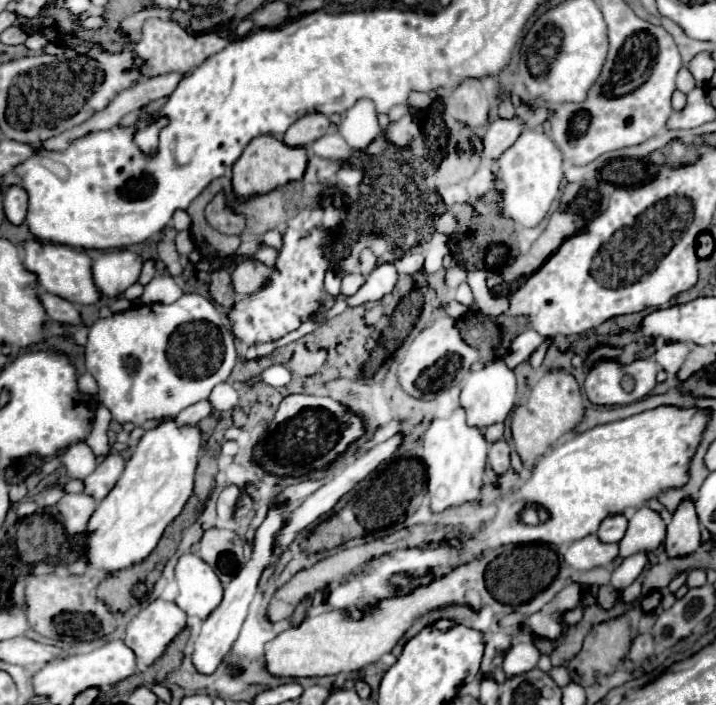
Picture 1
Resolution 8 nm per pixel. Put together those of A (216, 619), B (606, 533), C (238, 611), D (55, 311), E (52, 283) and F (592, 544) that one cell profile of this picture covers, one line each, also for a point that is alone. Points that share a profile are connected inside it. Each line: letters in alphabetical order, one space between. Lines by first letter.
A C
B
D
E
F

